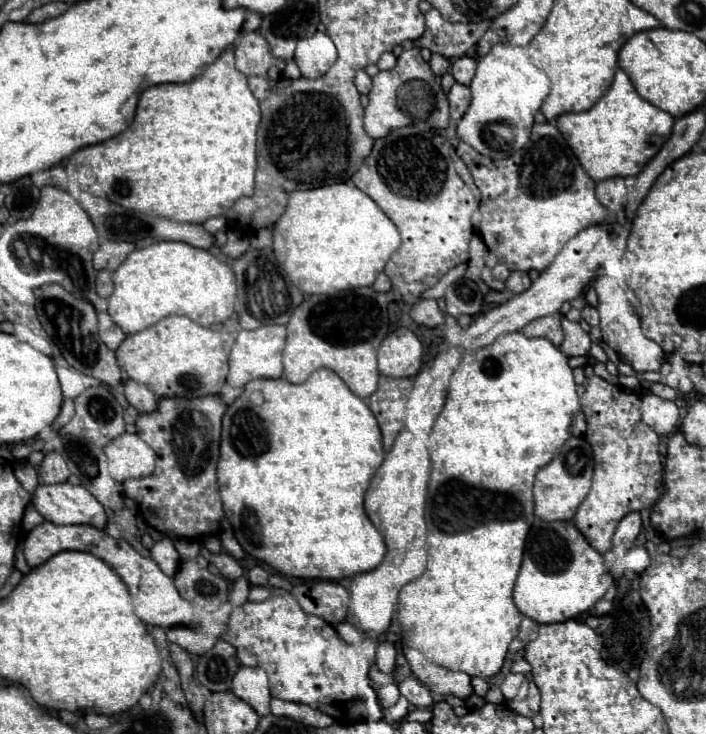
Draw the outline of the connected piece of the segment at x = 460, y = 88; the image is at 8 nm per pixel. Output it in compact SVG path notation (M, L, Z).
M454 84L450 94L448 94L448 100L450 100L452 120L460 120L470 106L470 88L464 84Z

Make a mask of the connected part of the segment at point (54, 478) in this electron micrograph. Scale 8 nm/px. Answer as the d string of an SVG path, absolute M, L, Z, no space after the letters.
M50 452L44 456L42 464L38 466L38 476L44 480L44 482L64 482L68 478L68 468L66 468L66 462L62 460L62 456L58 452Z

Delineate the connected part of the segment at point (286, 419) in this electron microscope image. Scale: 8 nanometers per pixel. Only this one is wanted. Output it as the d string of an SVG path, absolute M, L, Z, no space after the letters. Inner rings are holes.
M320 368L302 384L290 384L284 378L248 382L248 386L244 388L244 394L238 396L236 402L226 406L220 454L222 456L220 456L220 464L218 464L218 486L220 486L222 500L224 500L226 518L232 524L234 538L240 542L240 546L250 556L267 564L283 576L300 579L338 580L338 578L356 576L360 572L368 572L368 570L374 570L376 566L380 566L380 562L384 560L384 554L386 554L388 548L386 548L384 536L380 534L380 530L372 524L372 520L366 514L364 496L366 496L368 484L370 484L376 468L384 460L382 434L380 434L380 428L378 428L378 422L376 422L374 414L370 412L370 397L360 398L360 396L356 396L336 372L332 372L328 368ZM254 392L260 392L262 398L264 398L262 404L258 404L258 406L252 402Z

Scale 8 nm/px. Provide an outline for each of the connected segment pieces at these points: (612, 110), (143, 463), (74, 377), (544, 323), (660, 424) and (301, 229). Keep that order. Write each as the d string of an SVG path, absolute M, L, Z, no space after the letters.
M618 68L613 82L608 88L608 92L588 110L584 112L564 112L556 118L556 128L564 134L564 138L568 140L568 144L572 146L574 154L578 156L580 164L584 166L584 170L598 182L604 178L612 178L612 176L636 176L664 146L664 142L670 138L672 134L672 126L674 126L674 118L652 106L650 102L646 102L644 98L638 96L632 80L628 78L628 74Z
M120 434L108 446L104 446L108 456L110 476L118 482L128 478L142 478L154 472L156 452L142 442L136 434Z
M58 368L58 378L60 378L60 384L62 384L64 396L70 398L70 400L74 400L86 388L84 382L82 382L82 374L74 368Z
M542 316L542 318L536 318L532 320L524 330L522 330L524 336L542 336L542 338L548 338L550 342L554 342L556 346L562 344L564 340L564 332L560 328L560 320L556 316Z
M646 394L642 398L642 420L658 434L670 432L678 422L678 406L672 400Z
M336 182L330 186L294 190L284 216L274 224L274 254L290 280L304 294L334 294L348 288L372 286L376 274L382 272L390 256L400 246L400 234L394 222L378 208L378 204L358 190L354 184Z

